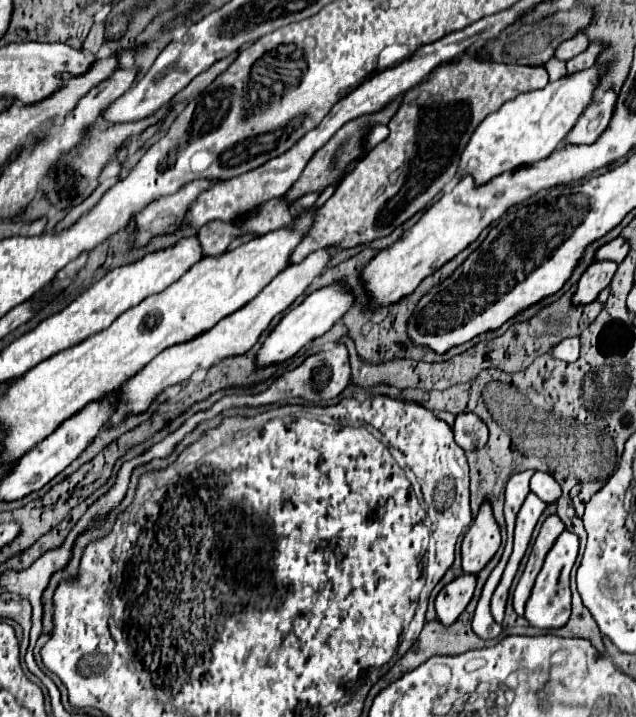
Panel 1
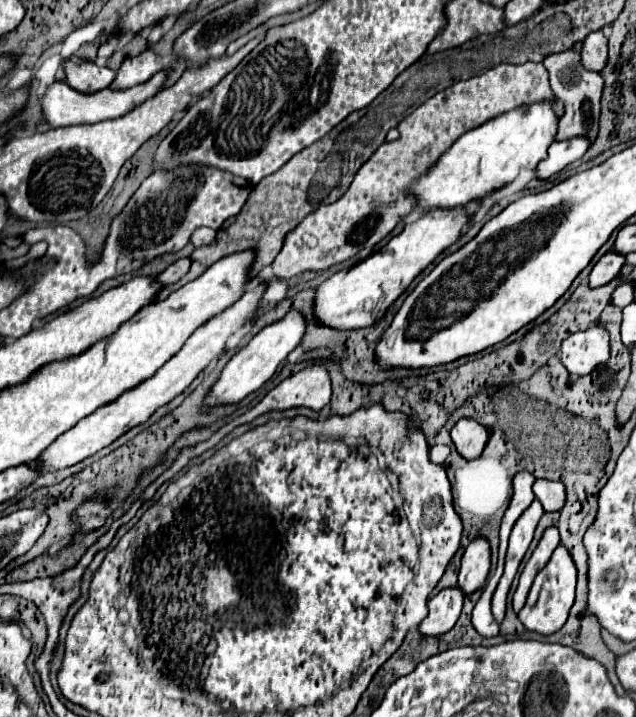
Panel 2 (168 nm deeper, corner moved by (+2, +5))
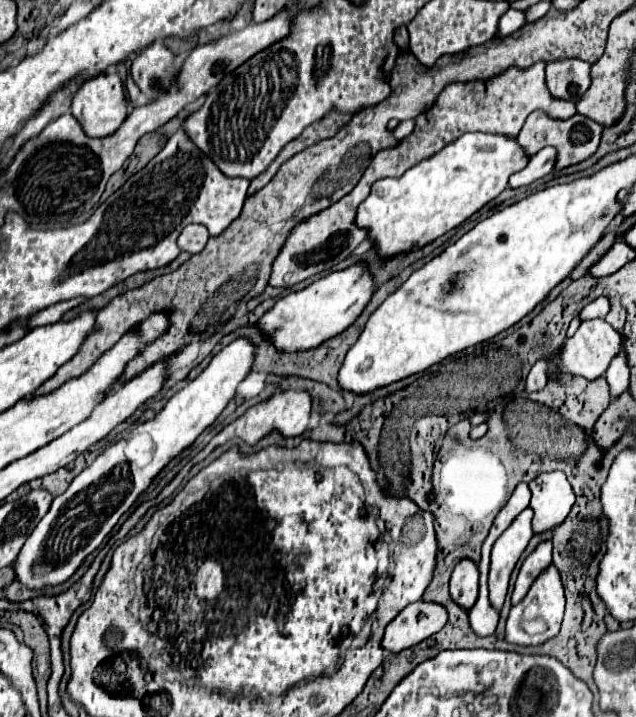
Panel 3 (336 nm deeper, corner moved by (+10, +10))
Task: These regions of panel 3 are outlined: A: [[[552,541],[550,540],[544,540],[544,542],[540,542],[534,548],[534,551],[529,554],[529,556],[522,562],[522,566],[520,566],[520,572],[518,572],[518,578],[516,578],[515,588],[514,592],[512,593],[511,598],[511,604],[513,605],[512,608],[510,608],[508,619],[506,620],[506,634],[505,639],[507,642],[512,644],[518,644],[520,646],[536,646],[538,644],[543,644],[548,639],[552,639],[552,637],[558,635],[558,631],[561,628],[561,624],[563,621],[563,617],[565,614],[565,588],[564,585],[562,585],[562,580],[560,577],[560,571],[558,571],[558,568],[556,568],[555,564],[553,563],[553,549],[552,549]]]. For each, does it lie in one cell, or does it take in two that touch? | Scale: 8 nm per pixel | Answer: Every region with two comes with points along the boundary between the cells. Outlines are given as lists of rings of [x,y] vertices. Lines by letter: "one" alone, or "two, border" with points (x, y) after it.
A: two, border (552, 563), (533, 580), (527, 592), (513, 605)

